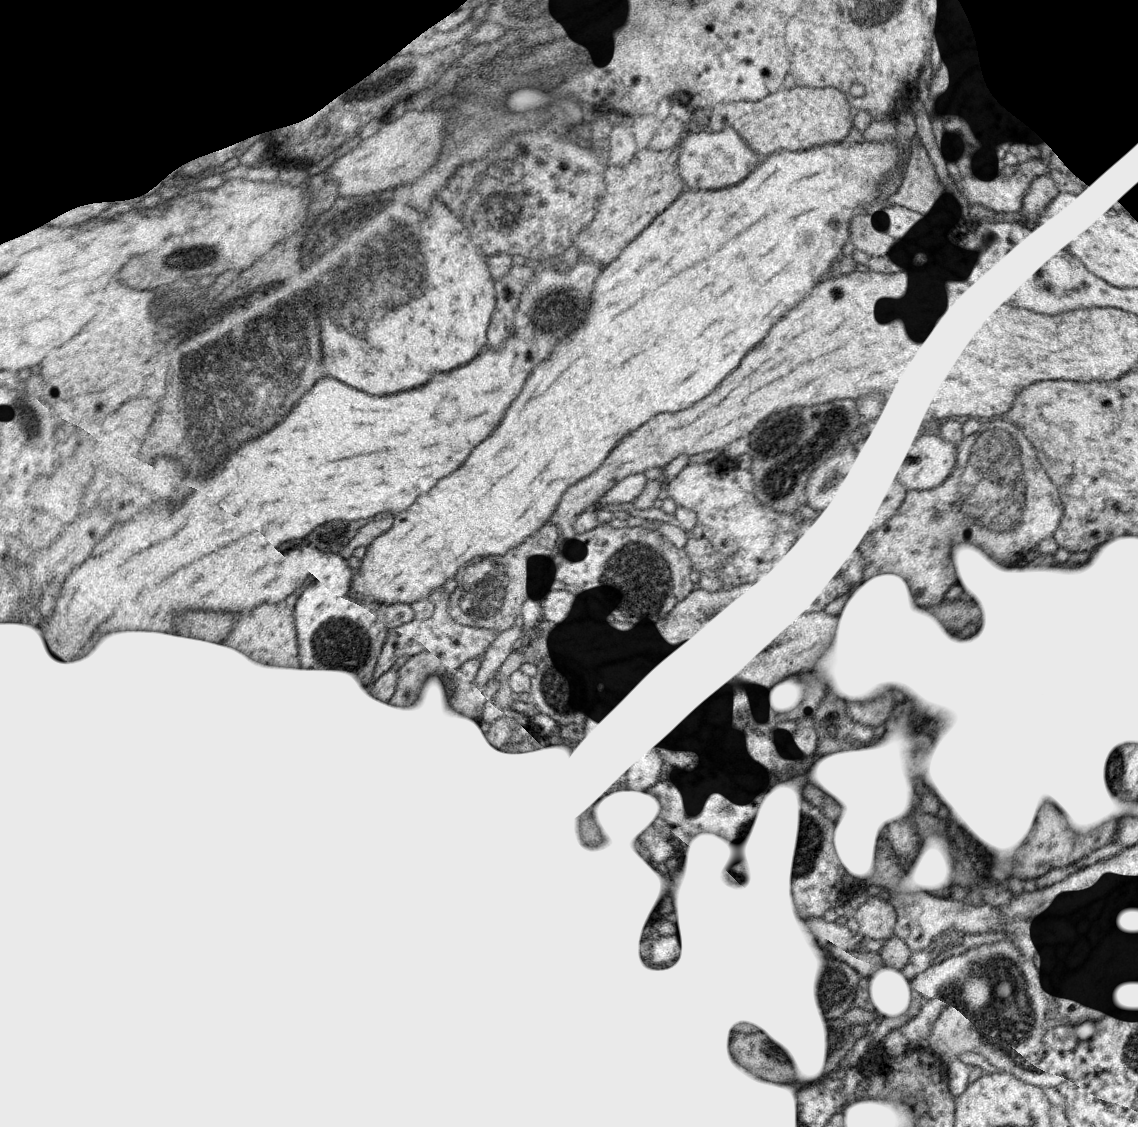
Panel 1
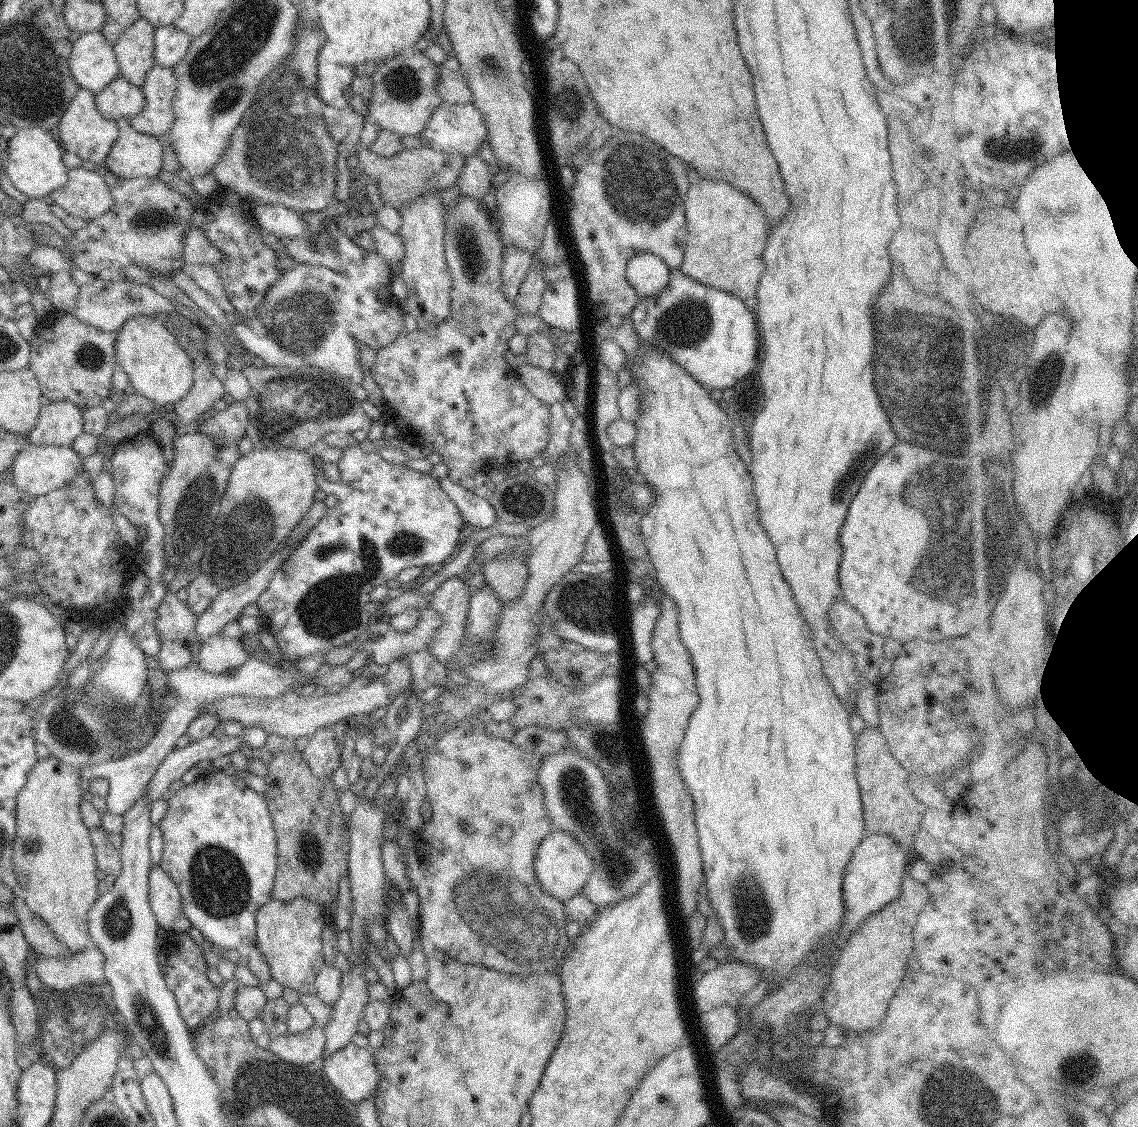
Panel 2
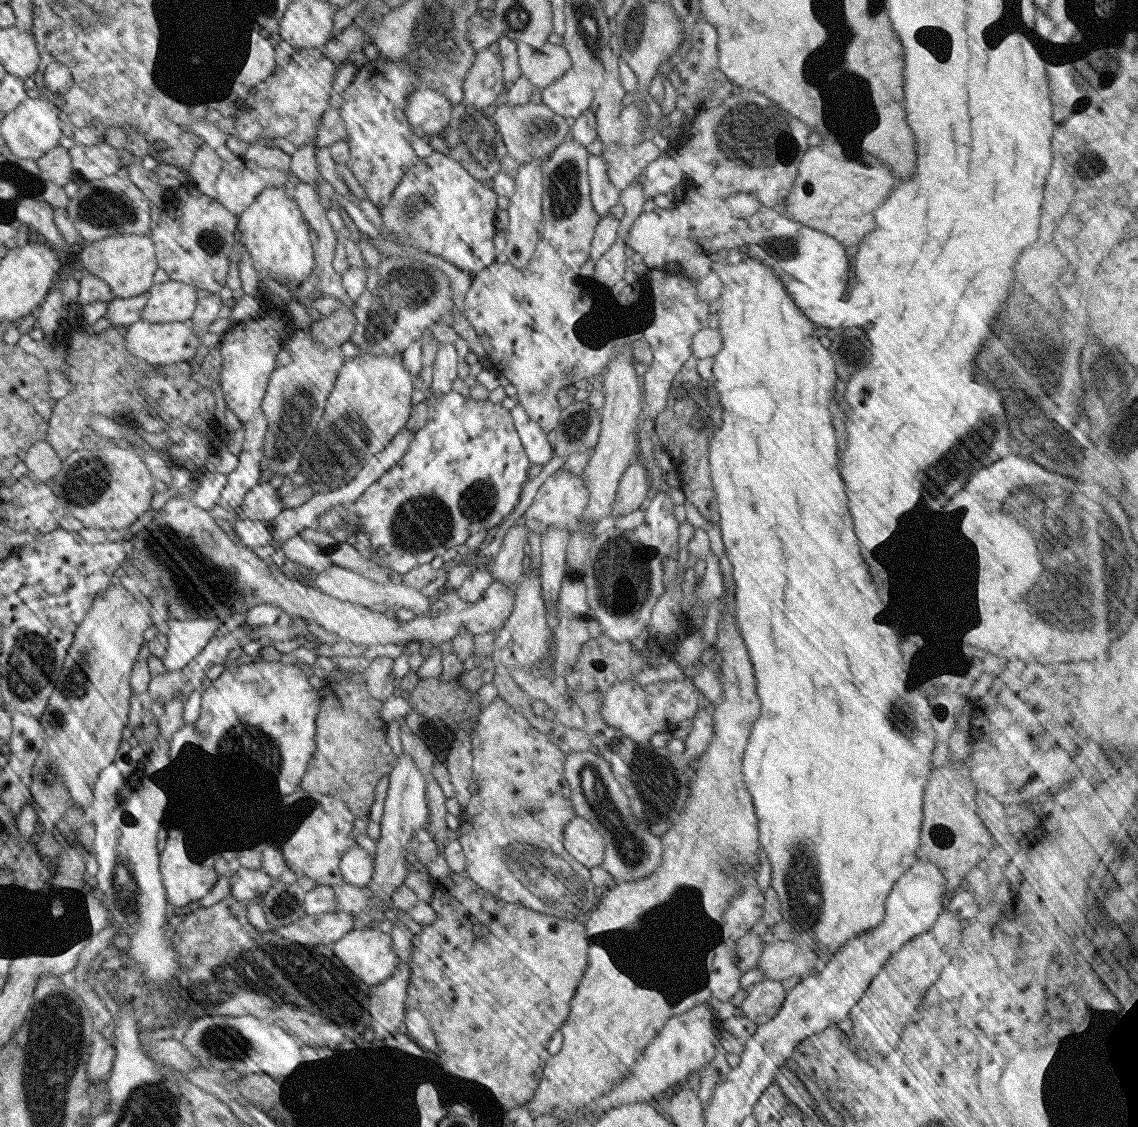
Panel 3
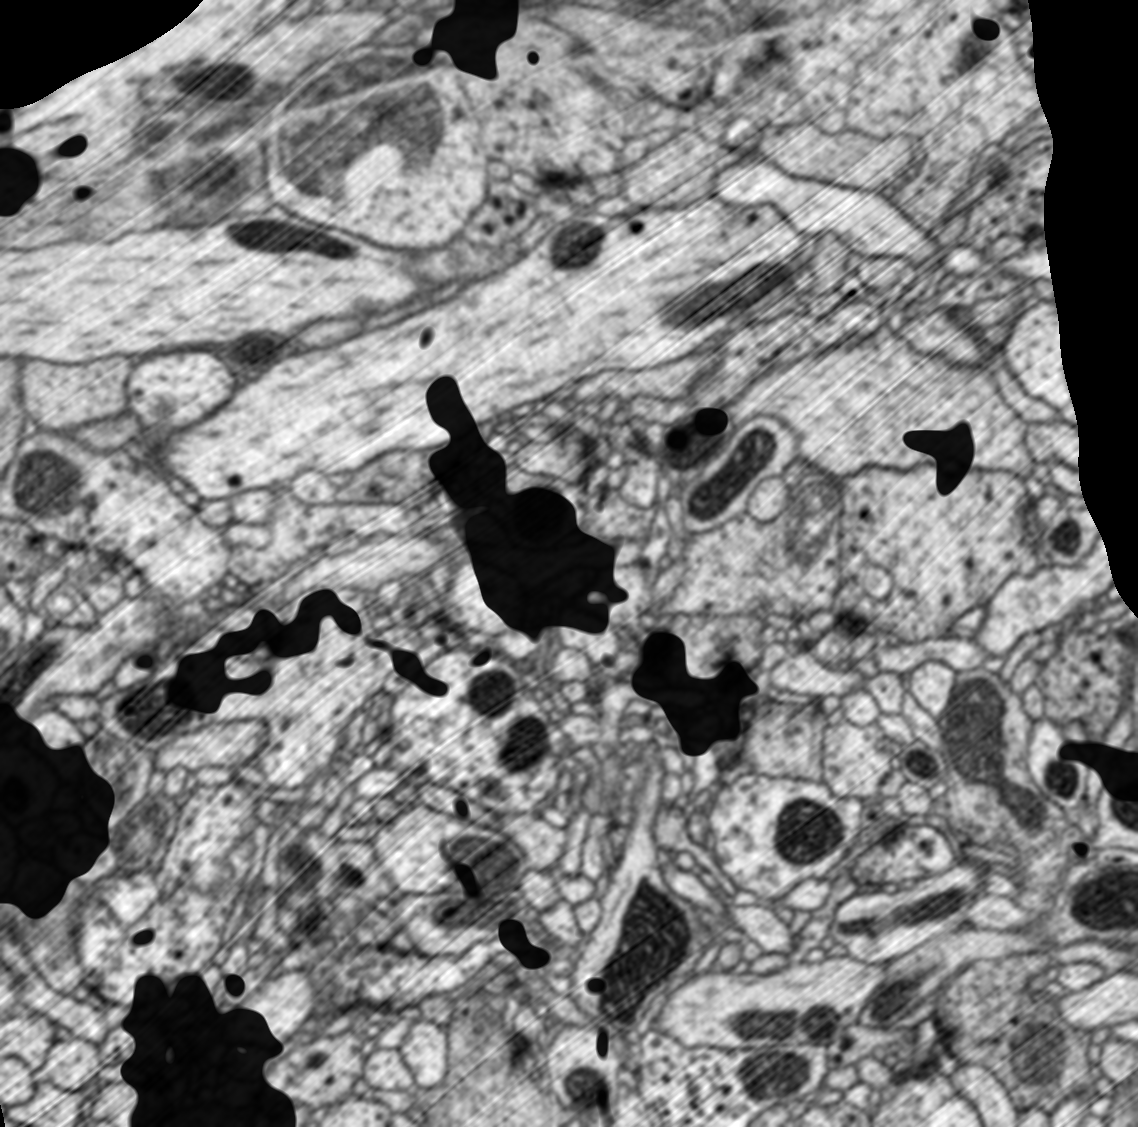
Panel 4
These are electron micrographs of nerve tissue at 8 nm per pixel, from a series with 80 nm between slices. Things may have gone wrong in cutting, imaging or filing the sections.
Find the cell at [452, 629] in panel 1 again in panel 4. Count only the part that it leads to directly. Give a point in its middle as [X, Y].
[299, 530]

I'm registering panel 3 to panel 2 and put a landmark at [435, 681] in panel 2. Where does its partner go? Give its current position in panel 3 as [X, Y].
[487, 667]

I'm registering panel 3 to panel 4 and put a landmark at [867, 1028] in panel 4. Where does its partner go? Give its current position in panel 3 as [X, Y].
[35, 755]

